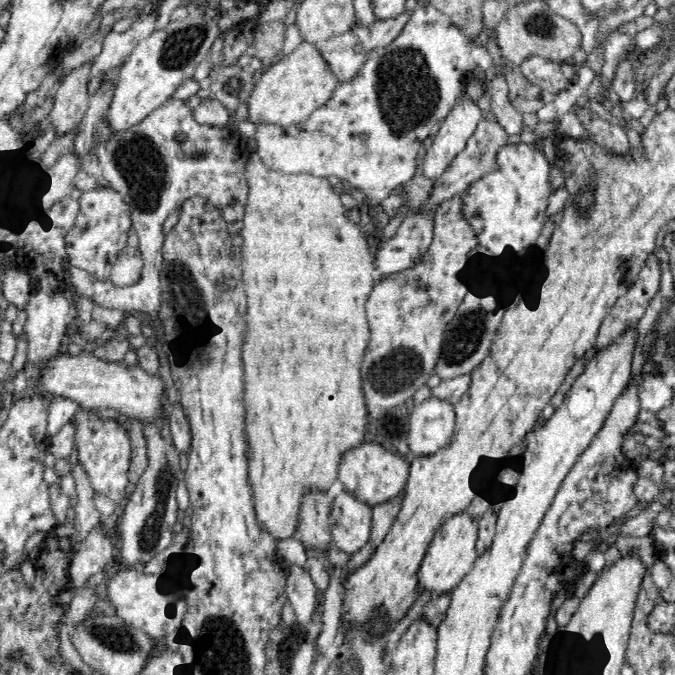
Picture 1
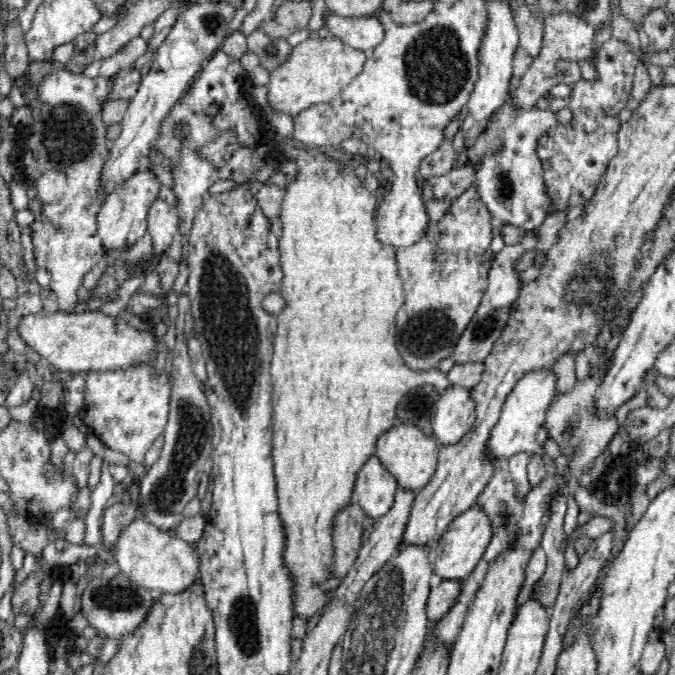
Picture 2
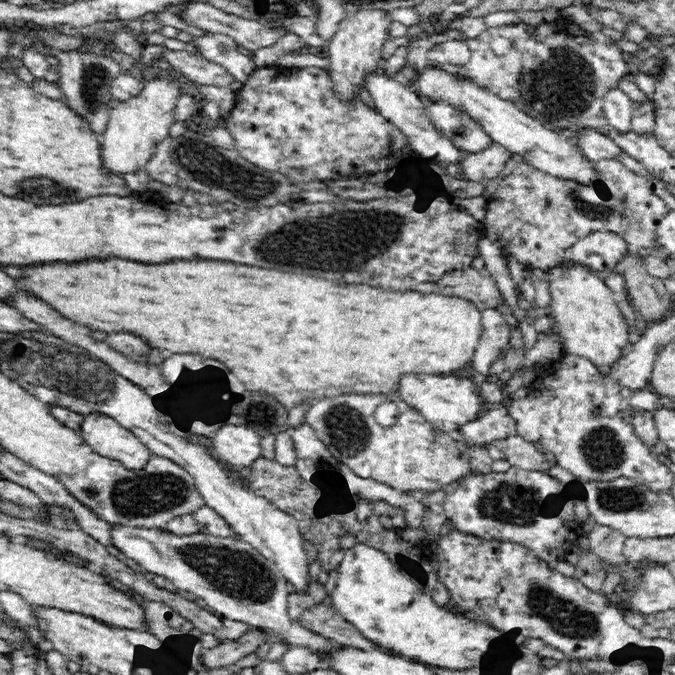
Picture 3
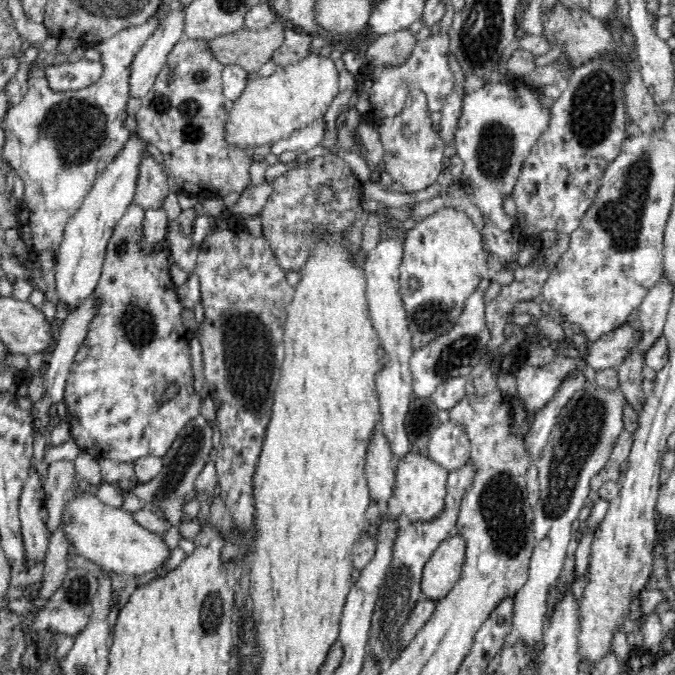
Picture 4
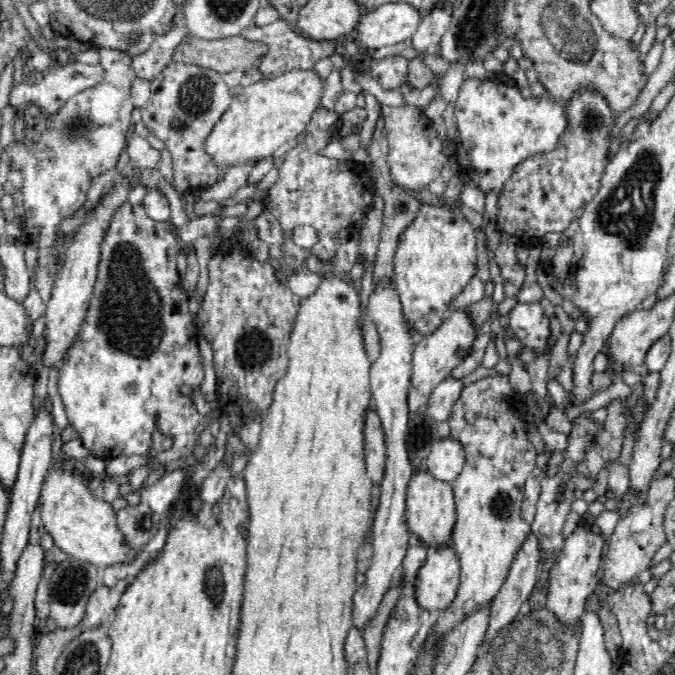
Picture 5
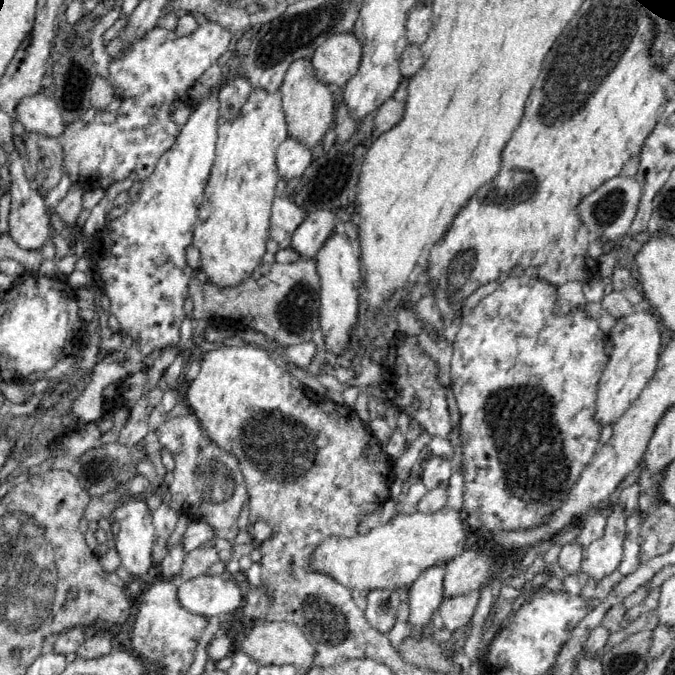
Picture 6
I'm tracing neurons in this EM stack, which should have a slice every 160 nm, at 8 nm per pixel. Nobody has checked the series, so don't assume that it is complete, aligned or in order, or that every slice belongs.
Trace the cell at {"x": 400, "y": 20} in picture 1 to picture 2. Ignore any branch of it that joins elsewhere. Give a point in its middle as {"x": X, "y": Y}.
{"x": 402, "y": 13}

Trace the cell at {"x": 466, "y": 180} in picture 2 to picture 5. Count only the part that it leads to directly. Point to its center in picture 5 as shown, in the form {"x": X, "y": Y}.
{"x": 415, "y": 150}

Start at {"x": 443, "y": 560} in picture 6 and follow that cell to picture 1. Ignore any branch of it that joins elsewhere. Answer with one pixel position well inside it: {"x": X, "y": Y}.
{"x": 288, "y": 93}

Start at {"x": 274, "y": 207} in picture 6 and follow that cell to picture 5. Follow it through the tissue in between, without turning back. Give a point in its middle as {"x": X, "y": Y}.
{"x": 441, "y": 403}

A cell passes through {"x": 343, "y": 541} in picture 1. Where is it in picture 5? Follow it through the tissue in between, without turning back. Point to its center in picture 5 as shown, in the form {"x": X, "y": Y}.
{"x": 376, "y": 457}

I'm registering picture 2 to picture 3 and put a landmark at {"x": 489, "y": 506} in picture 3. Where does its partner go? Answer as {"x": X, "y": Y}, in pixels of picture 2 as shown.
{"x": 497, "y": 177}

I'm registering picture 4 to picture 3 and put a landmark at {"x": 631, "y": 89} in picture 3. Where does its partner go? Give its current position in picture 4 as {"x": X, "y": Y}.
{"x": 72, "y": 59}

